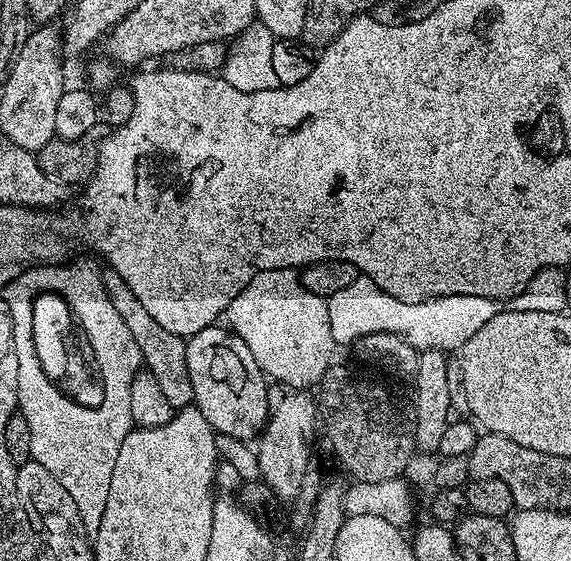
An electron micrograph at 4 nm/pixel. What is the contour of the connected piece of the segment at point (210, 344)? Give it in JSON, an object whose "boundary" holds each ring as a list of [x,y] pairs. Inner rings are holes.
{"boundary":[[[212,326],[193,334],[187,340],[187,353],[185,362],[189,370],[189,382],[193,382],[193,394],[195,395],[194,407],[205,414],[205,422],[220,437],[228,436],[231,440],[254,441],[267,424],[269,415],[269,400],[267,404],[268,377],[257,366],[253,354],[249,354],[249,346],[241,342],[241,338],[226,327]]]}

